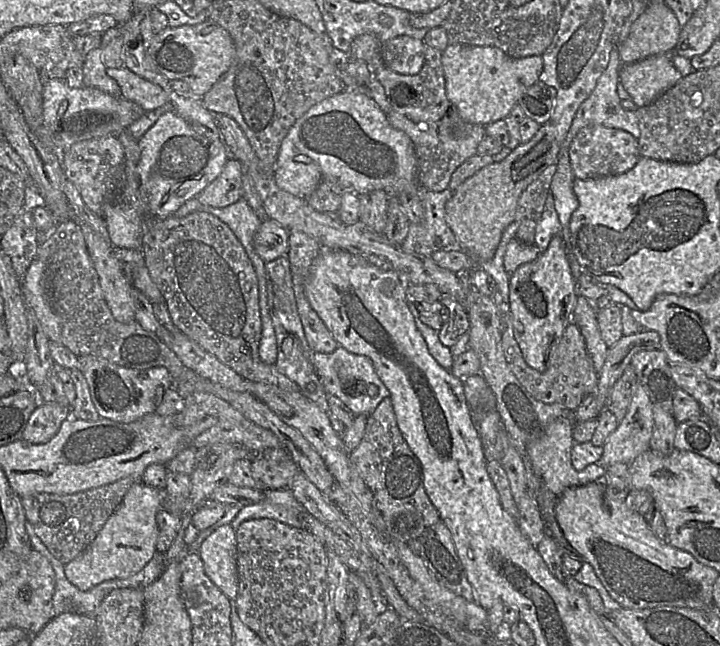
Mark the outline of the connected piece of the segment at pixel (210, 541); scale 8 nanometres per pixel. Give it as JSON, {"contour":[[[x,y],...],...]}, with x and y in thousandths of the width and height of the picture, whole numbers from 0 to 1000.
{"contour":[[[319,811],[300,817],[281,839],[275,859],[286,890],[319,927],[331,920],[328,819]]]}

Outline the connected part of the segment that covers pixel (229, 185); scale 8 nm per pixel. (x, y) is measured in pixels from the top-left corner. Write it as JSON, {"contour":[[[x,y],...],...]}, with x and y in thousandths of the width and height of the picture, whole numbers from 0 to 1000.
{"contour":[[[318,245],[307,269],[282,293],[272,308],[285,319],[314,320],[336,308],[338,257]]]}

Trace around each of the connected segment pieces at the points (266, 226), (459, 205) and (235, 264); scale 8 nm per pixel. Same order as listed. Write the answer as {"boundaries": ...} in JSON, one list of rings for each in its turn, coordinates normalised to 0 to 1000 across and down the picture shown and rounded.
{"boundaries":[[[[368,339],[353,364],[353,385],[367,406],[396,396],[401,356],[379,339]]],[[[757,190],[738,217],[719,224],[701,246],[668,260],[629,294],[619,316],[619,342],[660,413],[686,398],[699,359],[714,342],[724,299],[761,259],[772,257],[776,229],[771,200]]],[[[282,327],[257,336],[238,333],[218,339],[207,344],[193,387],[211,435],[228,460],[244,511],[296,548],[340,588],[376,594],[394,605],[415,605],[414,596],[390,577],[382,563],[371,563],[360,553],[364,498],[358,430],[339,382],[313,345]]]]}

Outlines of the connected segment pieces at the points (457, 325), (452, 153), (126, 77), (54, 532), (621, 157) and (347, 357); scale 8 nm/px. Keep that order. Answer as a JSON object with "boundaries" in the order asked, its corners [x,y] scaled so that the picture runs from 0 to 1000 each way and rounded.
{"boundaries":[[[[621,457],[611,458],[611,466],[624,478],[624,491],[615,497],[610,514],[613,531],[621,537],[629,536],[638,522],[653,506],[651,485],[647,475]]],[[[590,68],[589,99],[576,116],[551,113],[533,99],[522,111],[540,155],[539,186],[546,197],[561,204],[571,217],[582,257],[582,279],[589,293],[611,297],[622,291],[631,265],[651,243],[663,238],[664,224],[675,211],[674,195],[644,187],[619,147],[618,119],[614,102],[614,79]]],[[[174,104],[149,107],[149,116],[164,128],[167,149],[188,158],[200,173],[225,167],[235,158],[232,141]]],[[[181,738],[103,765],[49,763],[31,771],[36,807],[67,853],[88,873],[110,861],[133,833],[188,748]]],[[[836,193],[808,200],[794,217],[789,238],[796,272],[804,279],[865,269],[878,262],[890,245],[885,214],[867,201]]],[[[472,536],[458,548],[433,545],[429,557],[451,605],[469,616],[493,642],[511,646],[531,619],[540,615],[540,605],[524,580],[515,556],[506,550],[488,546]]]]}

